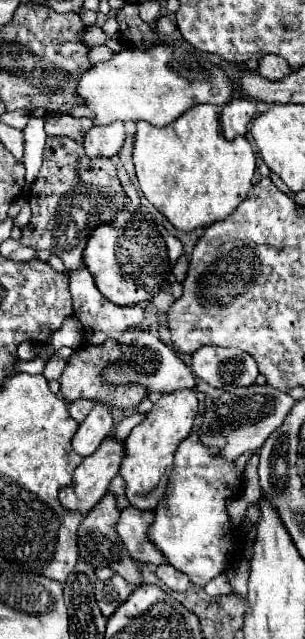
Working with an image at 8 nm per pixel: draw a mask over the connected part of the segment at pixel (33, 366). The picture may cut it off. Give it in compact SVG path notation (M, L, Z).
M36 357L35 360L29 360L29 362L21 362L17 364L17 372L31 372L31 374L41 374L43 372L43 366L47 362L47 358Z

